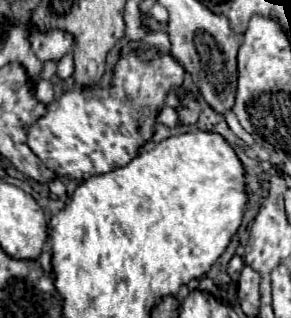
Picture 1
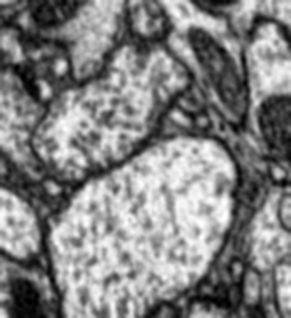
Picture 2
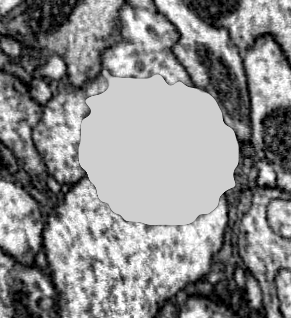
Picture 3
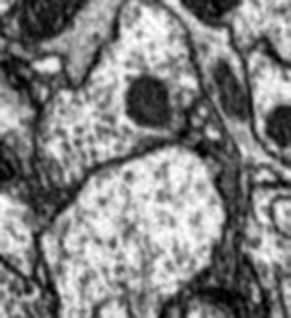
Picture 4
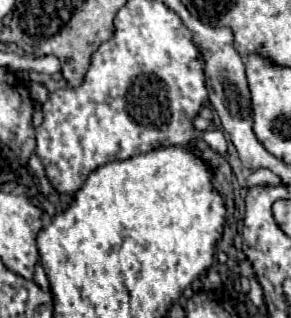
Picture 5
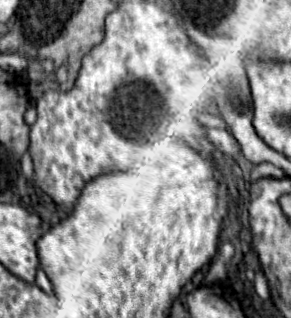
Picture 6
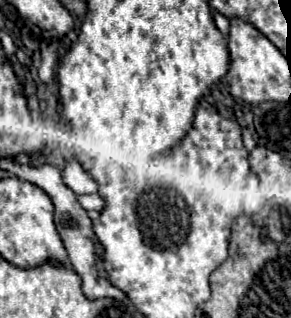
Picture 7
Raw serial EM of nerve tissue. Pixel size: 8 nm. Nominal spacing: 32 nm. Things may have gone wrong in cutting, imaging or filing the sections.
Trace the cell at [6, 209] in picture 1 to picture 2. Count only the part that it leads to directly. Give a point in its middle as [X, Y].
[12, 221]

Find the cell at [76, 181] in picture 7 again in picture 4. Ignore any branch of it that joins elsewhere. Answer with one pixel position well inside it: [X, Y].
[212, 134]

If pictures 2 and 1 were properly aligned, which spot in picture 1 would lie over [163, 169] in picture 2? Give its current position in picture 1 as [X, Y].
[167, 173]

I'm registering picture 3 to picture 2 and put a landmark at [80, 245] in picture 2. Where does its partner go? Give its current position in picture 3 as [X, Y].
[79, 242]

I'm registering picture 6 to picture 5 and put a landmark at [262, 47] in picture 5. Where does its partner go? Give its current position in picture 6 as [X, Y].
[261, 37]

